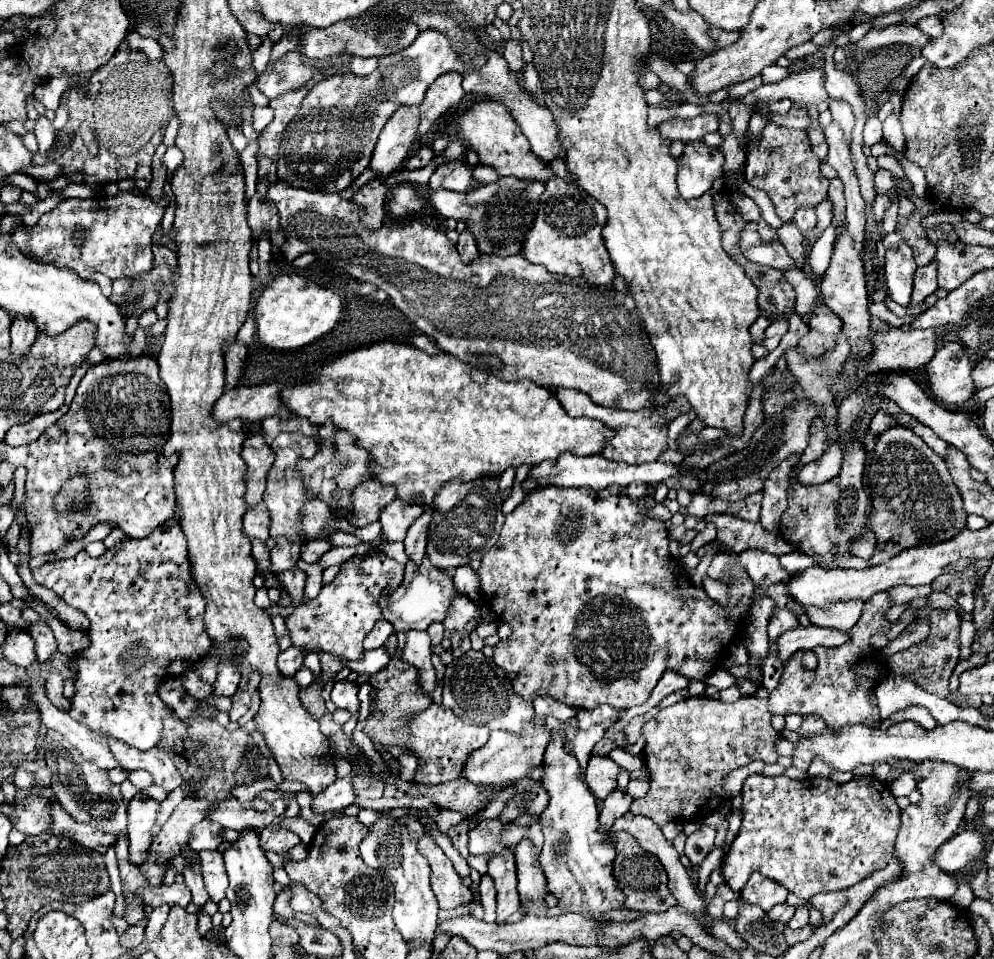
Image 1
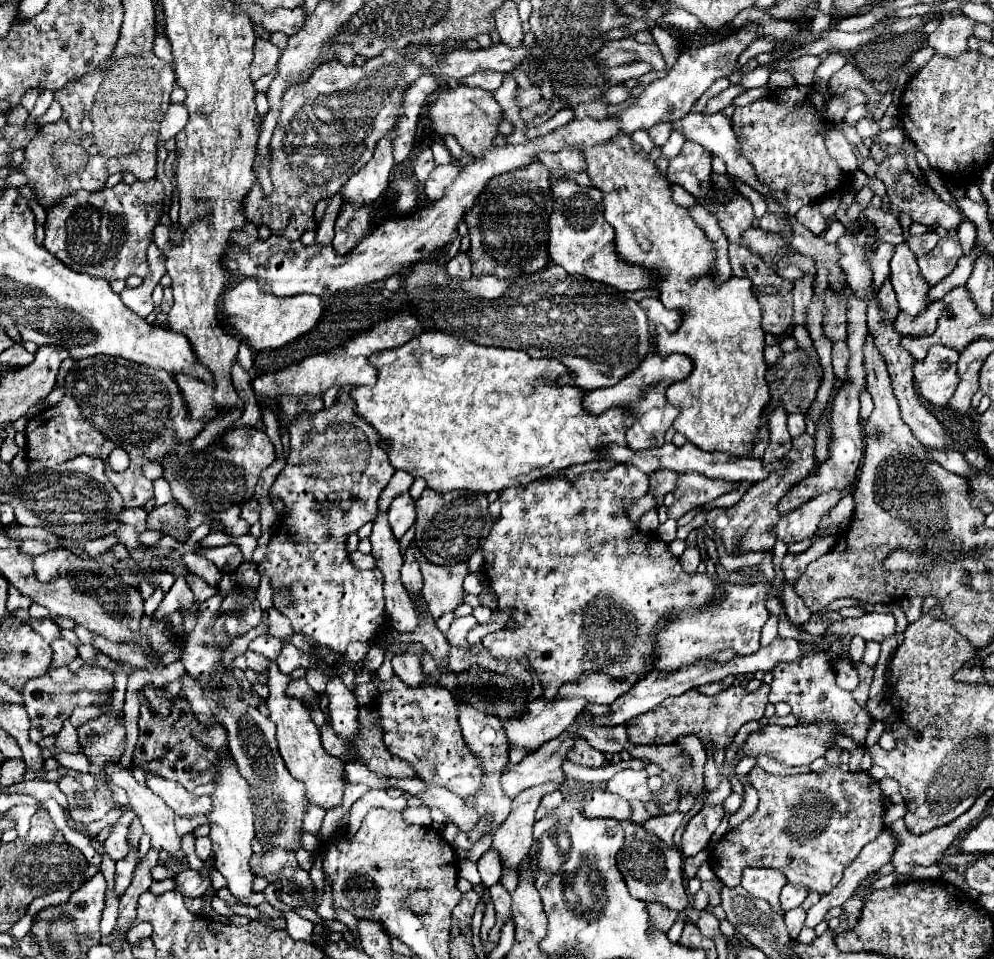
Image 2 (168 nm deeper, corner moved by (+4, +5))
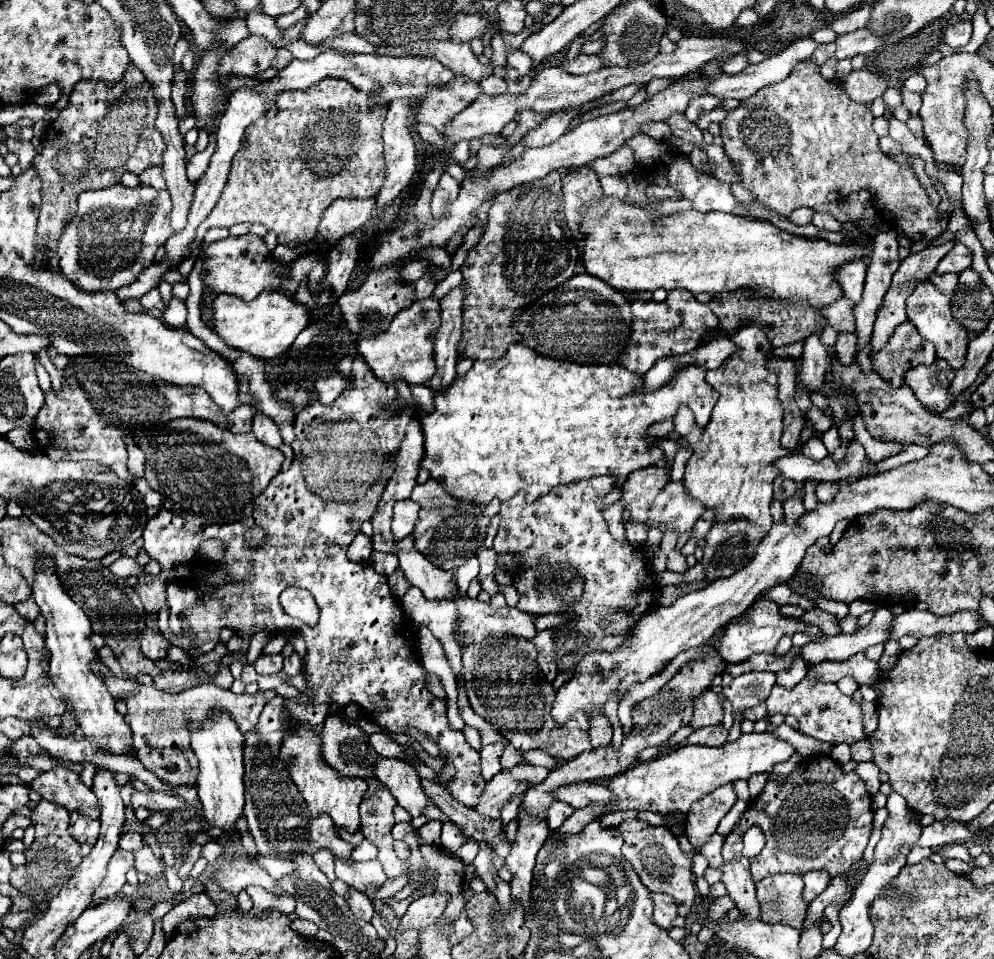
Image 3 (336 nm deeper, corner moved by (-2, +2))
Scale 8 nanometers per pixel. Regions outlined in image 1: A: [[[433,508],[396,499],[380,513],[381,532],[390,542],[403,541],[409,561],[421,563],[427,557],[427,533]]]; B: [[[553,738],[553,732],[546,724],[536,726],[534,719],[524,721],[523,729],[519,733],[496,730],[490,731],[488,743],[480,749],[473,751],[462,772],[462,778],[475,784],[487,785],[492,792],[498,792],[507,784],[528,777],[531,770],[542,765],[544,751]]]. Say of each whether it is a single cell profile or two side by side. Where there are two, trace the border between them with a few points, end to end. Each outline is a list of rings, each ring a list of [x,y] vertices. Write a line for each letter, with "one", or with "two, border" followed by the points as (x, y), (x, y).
A: two, border (424, 508), (423, 512), (408, 527), (403, 541)
B: one

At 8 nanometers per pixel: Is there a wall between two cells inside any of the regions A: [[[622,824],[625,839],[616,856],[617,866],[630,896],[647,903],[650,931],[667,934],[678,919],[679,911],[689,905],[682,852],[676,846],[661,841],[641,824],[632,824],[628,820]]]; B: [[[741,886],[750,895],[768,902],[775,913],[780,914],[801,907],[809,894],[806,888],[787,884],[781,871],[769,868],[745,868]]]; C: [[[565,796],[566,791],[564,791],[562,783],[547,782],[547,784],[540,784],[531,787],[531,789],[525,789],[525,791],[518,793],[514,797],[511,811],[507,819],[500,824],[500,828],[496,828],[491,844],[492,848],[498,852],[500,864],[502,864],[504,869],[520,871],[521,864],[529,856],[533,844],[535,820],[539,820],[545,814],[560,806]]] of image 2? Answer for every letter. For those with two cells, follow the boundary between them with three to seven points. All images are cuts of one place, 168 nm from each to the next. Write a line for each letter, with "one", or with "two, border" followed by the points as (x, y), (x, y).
A: two, border (647, 904), (663, 904), (678, 912)
B: two, border (787, 884), (780, 890), (778, 898), (779, 907), (783, 913)
C: two, border (562, 789), (547, 792), (540, 799), (535, 808), (535, 819)

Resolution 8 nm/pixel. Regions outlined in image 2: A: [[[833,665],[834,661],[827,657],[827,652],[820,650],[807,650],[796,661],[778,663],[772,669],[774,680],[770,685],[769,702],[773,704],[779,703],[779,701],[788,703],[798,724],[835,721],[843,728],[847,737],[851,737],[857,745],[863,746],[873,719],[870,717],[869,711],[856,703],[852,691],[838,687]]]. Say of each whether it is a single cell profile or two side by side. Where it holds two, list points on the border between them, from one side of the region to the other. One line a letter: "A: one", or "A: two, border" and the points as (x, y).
A: one

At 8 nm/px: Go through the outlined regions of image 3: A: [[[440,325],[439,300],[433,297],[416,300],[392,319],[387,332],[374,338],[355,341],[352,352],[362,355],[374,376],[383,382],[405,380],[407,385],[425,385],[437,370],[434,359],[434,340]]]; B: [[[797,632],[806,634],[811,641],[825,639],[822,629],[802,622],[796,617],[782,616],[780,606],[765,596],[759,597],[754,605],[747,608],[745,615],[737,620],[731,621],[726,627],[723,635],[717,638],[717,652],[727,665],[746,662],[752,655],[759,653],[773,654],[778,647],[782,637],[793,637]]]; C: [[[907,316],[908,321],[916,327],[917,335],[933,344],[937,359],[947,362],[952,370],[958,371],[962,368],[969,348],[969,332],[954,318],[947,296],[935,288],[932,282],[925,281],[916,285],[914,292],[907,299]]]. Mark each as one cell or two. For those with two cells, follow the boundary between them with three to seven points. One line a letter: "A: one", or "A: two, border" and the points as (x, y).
A: one
B: one
C: one

